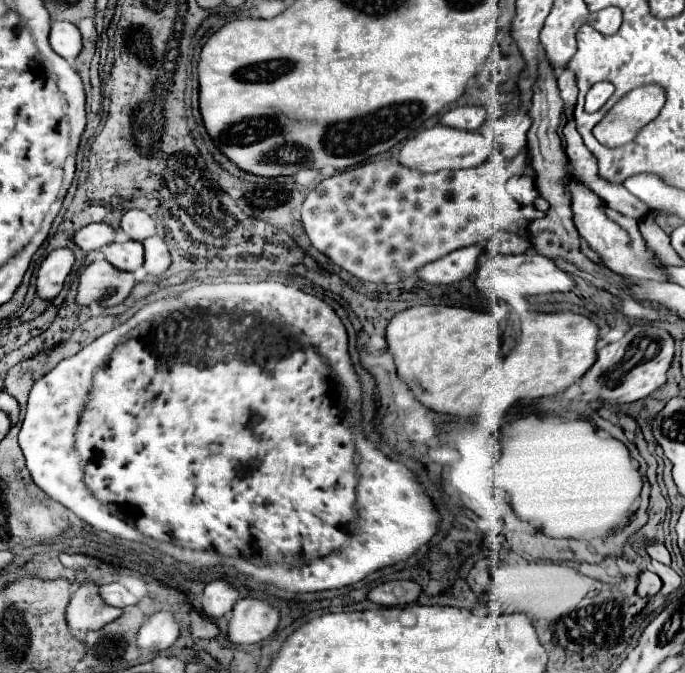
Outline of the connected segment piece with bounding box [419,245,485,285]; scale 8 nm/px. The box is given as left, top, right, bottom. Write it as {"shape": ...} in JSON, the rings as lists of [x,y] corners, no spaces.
{"shape":[[[477,245],[457,249],[445,257],[441,257],[439,261],[425,265],[425,269],[421,269],[419,275],[423,281],[435,283],[435,285],[451,285],[451,283],[463,281],[477,271],[477,265],[479,265],[483,253],[485,251],[479,249]]]}

